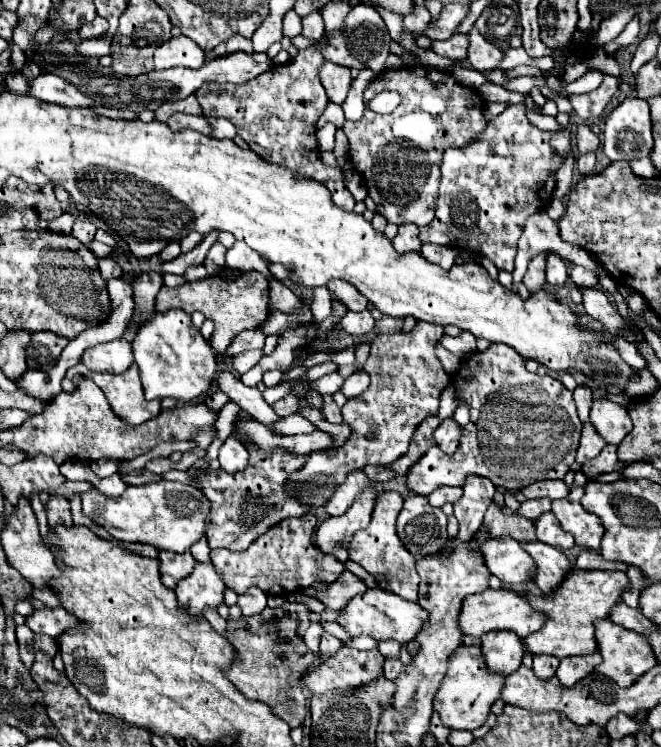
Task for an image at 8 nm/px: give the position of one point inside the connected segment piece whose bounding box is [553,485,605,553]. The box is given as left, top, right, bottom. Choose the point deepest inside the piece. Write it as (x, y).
(586, 528)

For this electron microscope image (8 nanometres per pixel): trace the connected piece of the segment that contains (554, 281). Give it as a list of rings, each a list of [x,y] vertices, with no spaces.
[[[555,253],[547,255],[547,283],[561,287],[567,281],[567,267],[563,263],[563,259]]]

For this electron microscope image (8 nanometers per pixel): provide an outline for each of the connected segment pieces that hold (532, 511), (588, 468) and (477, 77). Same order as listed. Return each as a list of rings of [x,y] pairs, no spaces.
[[[531,499],[531,501],[525,501],[521,507],[519,507],[519,515],[523,515],[525,519],[531,519],[535,521],[539,515],[543,515],[545,511],[551,511],[551,499]]]
[[[605,445],[603,451],[591,459],[589,463],[585,463],[581,467],[581,473],[587,477],[587,479],[593,479],[597,475],[603,475],[603,473],[611,473],[615,469],[623,469],[617,461],[617,447],[615,445]]]
[[[459,66],[453,67],[452,75],[462,85],[476,90],[478,90],[483,83],[488,82],[487,78],[482,73]]]

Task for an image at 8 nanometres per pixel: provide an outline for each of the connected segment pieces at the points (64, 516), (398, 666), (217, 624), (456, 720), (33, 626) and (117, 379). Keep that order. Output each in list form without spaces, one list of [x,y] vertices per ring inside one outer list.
[[[53,493],[49,497],[47,505],[45,505],[45,513],[47,513],[47,521],[49,521],[51,527],[55,527],[59,521],[65,523],[67,527],[73,525],[73,521],[71,521],[71,507],[69,507],[67,497],[63,497],[63,495],[55,495]]]
[[[387,657],[387,659],[385,659],[383,673],[387,675],[387,679],[395,681],[395,679],[397,679],[397,675],[399,675],[401,671],[403,671],[403,663],[401,663],[399,659],[391,659],[391,657]]]
[[[205,607],[203,609],[203,617],[213,625],[213,629],[225,637],[225,619],[217,613],[217,609],[211,609],[211,607]]]
[[[459,645],[449,659],[447,673],[445,673],[443,683],[439,685],[437,695],[433,699],[433,709],[439,713],[441,723],[445,727],[473,731],[485,723],[493,701],[499,699],[503,685],[505,685],[505,677],[493,675],[485,667],[481,649],[477,645]]]
[[[55,607],[55,609],[37,609],[31,615],[25,617],[25,625],[33,633],[45,633],[49,637],[59,637],[63,631],[71,627],[79,627],[77,619],[69,615],[65,609]]]
[[[135,363],[123,373],[89,373],[89,377],[105,393],[115,415],[131,425],[141,425],[161,413],[161,401],[145,399]]]

